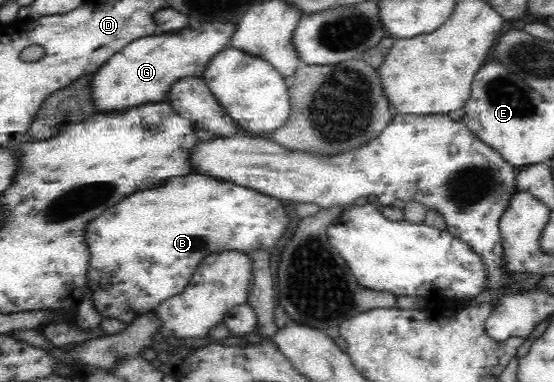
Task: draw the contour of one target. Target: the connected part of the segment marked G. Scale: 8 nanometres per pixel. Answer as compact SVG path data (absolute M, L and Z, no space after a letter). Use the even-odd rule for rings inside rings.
M200 23L197 28L190 24L176 32L150 35L134 40L108 59L106 65L94 75L92 97L96 114L125 111L142 103L158 103L166 99L174 82L190 76L203 77L203 71L218 52L230 47L237 23Z

